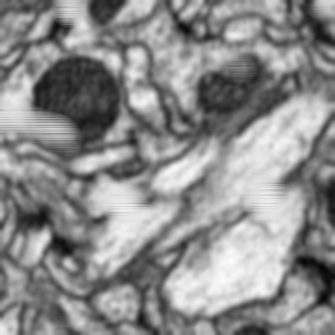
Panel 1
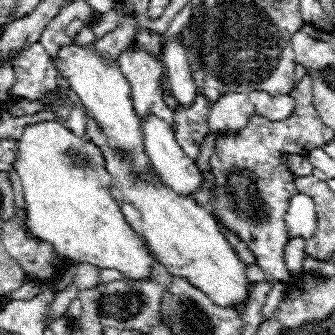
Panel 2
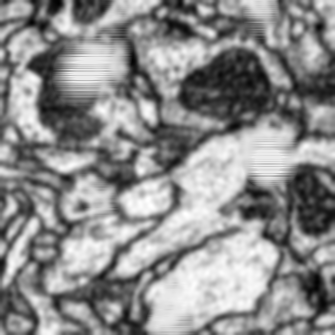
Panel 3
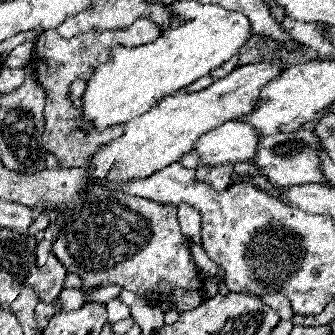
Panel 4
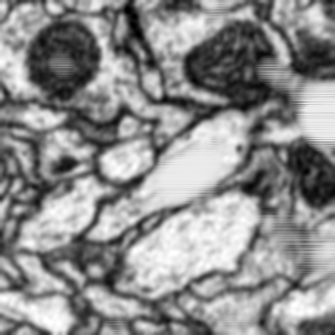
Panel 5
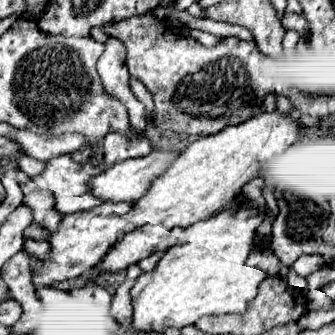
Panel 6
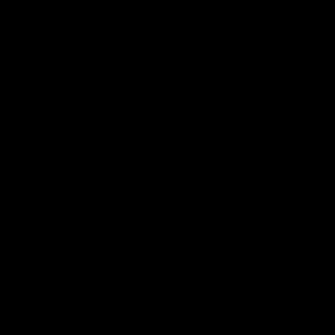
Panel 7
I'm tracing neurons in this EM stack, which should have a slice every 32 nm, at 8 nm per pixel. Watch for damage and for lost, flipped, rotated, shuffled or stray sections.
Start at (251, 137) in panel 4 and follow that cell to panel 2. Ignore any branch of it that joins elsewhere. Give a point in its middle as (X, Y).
(181, 175)

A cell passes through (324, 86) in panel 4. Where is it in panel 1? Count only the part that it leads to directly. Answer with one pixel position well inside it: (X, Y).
(113, 243)

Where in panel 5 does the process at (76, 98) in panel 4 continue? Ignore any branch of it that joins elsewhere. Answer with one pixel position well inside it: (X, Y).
(270, 224)

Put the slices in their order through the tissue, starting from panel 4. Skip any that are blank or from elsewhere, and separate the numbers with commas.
4, 5, 3, 6, 1, 2

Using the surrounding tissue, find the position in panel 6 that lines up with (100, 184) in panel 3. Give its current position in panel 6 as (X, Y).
(70, 168)

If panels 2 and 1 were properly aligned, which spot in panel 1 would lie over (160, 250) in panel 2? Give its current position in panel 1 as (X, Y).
(287, 168)

